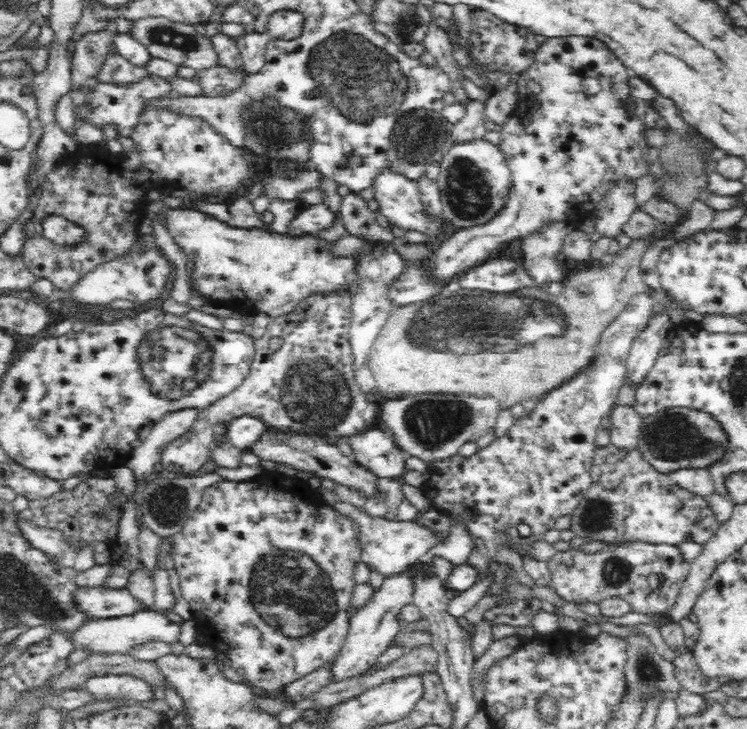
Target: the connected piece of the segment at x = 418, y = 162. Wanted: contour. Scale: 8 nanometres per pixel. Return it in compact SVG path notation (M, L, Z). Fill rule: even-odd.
M418 109L402 113L397 119L391 137L391 147L387 152L387 165L398 174L417 181L425 176L426 168L440 161L453 146L453 124L440 111Z

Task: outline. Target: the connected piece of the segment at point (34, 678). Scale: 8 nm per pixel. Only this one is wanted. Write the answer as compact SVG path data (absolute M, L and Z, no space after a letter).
M56 632L50 638L24 649L13 664L14 673L28 689L42 686L69 666L68 656L73 651L66 633Z

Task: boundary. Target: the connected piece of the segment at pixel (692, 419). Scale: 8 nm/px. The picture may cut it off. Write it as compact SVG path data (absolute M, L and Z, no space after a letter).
M670 407L643 418L641 437L636 447L656 470L669 473L687 468L706 469L726 456L728 444L730 439L722 423L708 411Z

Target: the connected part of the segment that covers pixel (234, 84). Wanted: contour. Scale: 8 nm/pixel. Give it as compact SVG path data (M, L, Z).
M216 66L209 69L196 70L196 79L205 96L226 96L228 92L240 88L246 74L244 67L232 71L226 67Z

